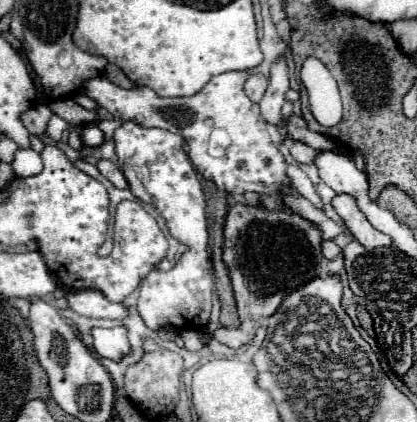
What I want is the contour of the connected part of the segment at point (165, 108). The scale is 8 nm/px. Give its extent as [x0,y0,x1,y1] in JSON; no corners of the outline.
[81,71,291,197]

